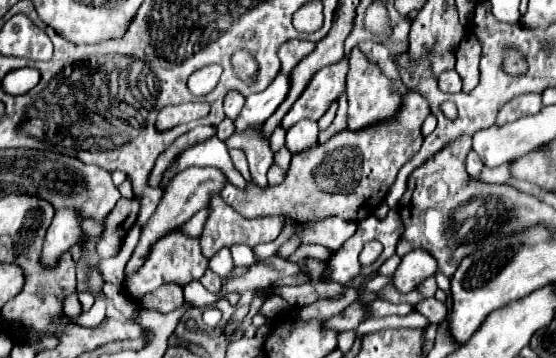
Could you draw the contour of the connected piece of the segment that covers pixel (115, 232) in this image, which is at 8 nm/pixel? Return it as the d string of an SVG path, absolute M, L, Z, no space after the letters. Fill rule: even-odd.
M120 198L110 216L106 218L106 230L96 244L96 252L100 258L110 258L116 256L128 230L134 226L138 216L138 200L126 200Z

